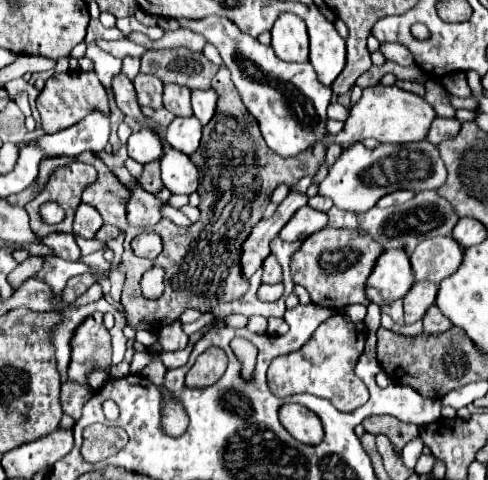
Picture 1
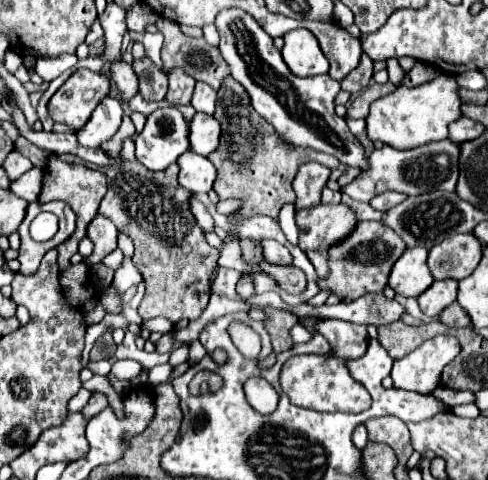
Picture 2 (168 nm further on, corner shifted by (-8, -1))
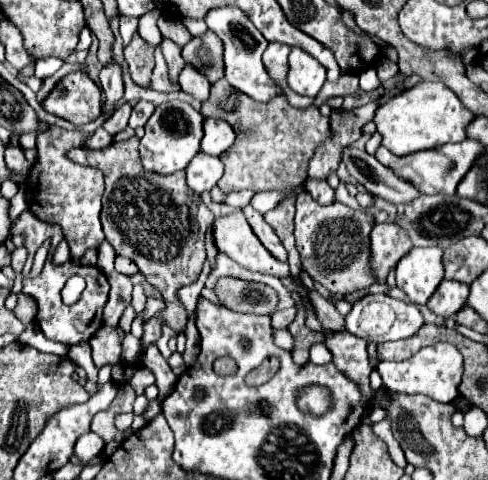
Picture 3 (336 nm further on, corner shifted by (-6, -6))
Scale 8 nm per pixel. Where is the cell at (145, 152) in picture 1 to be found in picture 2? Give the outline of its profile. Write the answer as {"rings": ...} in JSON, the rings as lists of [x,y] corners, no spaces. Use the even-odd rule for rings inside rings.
{"rings":[[[168,105],[162,109],[156,109],[152,115],[148,115],[144,131],[140,135],[136,135],[136,159],[150,171],[164,171],[166,167],[170,167],[172,163],[176,163],[176,159],[186,153],[190,149],[190,127],[188,121],[184,119],[184,115],[180,113],[178,107]]]}

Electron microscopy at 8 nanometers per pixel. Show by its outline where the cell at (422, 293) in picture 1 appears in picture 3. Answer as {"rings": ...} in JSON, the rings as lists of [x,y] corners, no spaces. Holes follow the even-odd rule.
{"rings":[[[442,280],[442,284],[436,288],[434,296],[430,296],[430,300],[426,302],[426,306],[434,314],[438,314],[442,318],[450,318],[466,304],[468,290],[470,290],[468,284],[452,282],[452,280]]]}

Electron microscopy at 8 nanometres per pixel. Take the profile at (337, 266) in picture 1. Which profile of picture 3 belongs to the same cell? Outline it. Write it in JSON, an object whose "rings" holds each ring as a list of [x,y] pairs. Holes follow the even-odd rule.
{"rings":[[[376,224],[370,232],[370,268],[378,284],[386,282],[386,276],[396,268],[398,260],[412,248],[406,232],[396,224]]]}

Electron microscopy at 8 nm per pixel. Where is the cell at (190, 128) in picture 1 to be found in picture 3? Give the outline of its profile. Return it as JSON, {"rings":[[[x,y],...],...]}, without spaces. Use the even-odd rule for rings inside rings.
{"rings":[[[216,118],[204,120],[202,152],[206,152],[208,156],[220,156],[234,144],[234,140],[236,140],[236,134],[226,120],[216,120]]]}

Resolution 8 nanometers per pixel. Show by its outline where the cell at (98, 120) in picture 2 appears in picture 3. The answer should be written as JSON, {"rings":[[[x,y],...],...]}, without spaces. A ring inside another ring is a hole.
{"rings":[[[116,62],[106,66],[106,68],[102,68],[102,72],[100,72],[100,86],[104,88],[104,94],[106,94],[106,100],[104,100],[104,106],[102,106],[102,114],[112,116],[114,110],[116,110],[116,102],[124,94],[120,66]]]}

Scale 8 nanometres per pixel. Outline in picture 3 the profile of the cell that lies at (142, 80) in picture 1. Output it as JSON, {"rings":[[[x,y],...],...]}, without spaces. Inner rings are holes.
{"rings":[[[138,34],[132,38],[132,42],[124,48],[124,58],[130,66],[130,76],[132,80],[148,88],[150,86],[150,76],[154,70],[154,46],[148,46]]]}

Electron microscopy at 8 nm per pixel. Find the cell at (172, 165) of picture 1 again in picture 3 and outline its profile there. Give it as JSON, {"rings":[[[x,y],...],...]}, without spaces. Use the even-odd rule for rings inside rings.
{"rings":[[[204,152],[194,156],[194,160],[190,160],[190,164],[186,166],[186,182],[194,192],[202,194],[212,190],[220,178],[222,178],[220,158],[208,156]]]}

